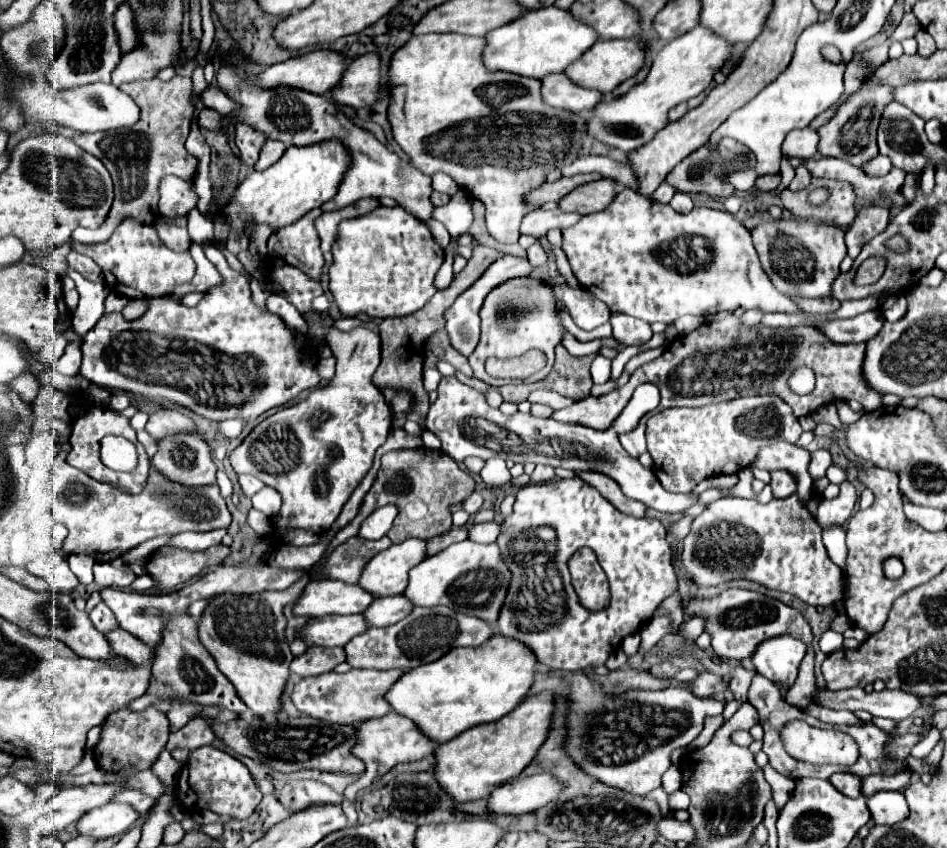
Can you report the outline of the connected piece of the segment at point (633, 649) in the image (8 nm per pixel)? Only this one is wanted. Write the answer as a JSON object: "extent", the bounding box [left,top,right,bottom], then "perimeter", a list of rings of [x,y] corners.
{"extent":[621,634,641,658],"perimeter":[[[635,634],[635,636],[627,638],[627,640],[623,640],[621,648],[623,648],[623,652],[631,658],[631,656],[635,656],[635,654],[637,654],[637,650],[639,650],[639,642],[641,642],[641,636],[639,636],[639,634]]]}

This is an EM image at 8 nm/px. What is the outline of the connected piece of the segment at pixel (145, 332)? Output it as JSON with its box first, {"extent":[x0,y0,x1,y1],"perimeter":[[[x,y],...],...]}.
{"extent":[79,208,321,422],"perimeter":[[[193,208],[187,218],[191,240],[203,248],[209,262],[223,274],[225,286],[211,288],[195,308],[187,308],[171,298],[155,298],[147,300],[149,310],[139,320],[127,322],[119,312],[103,316],[85,338],[79,374],[97,386],[119,388],[135,396],[187,406],[195,414],[215,422],[227,418],[243,418],[249,422],[269,408],[289,406],[305,399],[319,386],[321,378],[317,376],[315,362],[311,364],[311,354],[307,350],[301,352],[303,336],[289,328],[279,316],[253,306],[247,278],[231,270],[221,250],[211,244],[215,238],[213,220],[205,218],[197,208]]]}

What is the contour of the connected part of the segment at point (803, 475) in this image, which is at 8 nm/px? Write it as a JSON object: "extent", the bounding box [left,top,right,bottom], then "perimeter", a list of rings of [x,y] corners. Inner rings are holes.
{"extent":[751,441,813,503],"perimeter":[[[780,441],[761,448],[751,462],[753,468],[760,468],[769,472],[787,470],[796,480],[796,493],[803,503],[810,500],[810,491],[813,491],[813,478],[809,476],[810,452],[793,444]]]}

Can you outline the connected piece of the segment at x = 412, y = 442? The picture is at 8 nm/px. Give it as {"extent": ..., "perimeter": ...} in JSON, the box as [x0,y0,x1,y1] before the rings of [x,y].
{"extent":[369,430,423,474],"perimeter":[[[397,430],[397,434],[395,436],[389,436],[387,438],[387,442],[379,448],[379,452],[377,452],[377,462],[375,462],[375,468],[369,472],[369,474],[375,474],[377,472],[377,464],[379,464],[379,458],[381,458],[381,454],[385,454],[385,452],[389,452],[389,450],[407,450],[407,448],[421,448],[423,446],[423,440],[419,438],[419,436],[411,436],[411,434],[407,434],[405,430]]]}

